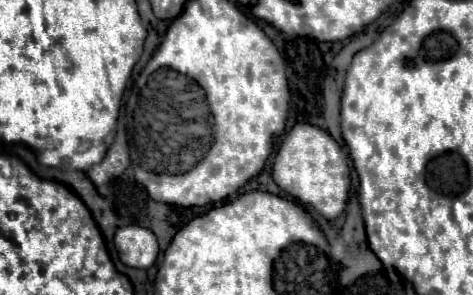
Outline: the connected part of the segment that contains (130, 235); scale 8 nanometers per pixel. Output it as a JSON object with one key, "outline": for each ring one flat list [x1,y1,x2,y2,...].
{"outline":[[136,224,118,228,114,246,120,260,132,268,150,268,158,258,158,240,154,232]]}

